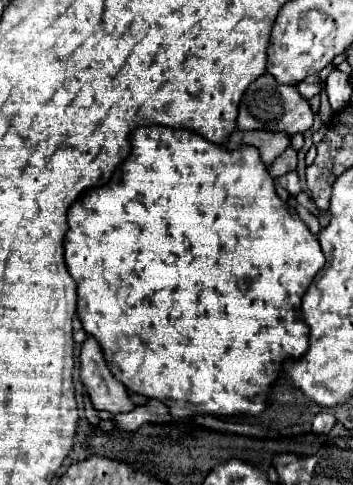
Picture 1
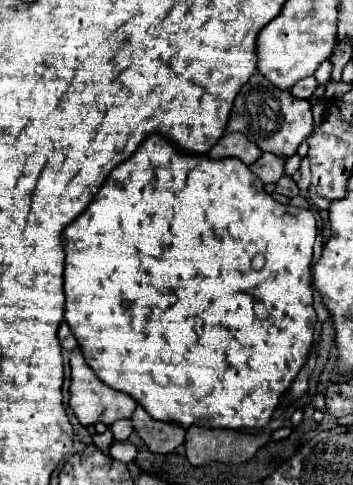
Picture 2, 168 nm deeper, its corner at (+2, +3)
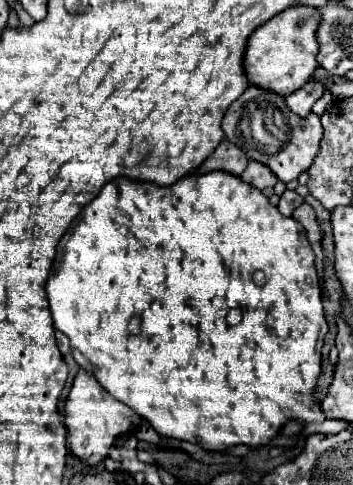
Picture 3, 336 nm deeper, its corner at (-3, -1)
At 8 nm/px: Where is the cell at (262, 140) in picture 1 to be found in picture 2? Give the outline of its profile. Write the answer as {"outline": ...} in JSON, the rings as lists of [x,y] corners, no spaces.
{"outline":[[[224,133],[222,139],[208,151],[208,157],[214,157],[214,159],[238,157],[246,165],[252,165],[254,159],[258,159],[260,155],[262,155],[262,149],[242,133]]]}

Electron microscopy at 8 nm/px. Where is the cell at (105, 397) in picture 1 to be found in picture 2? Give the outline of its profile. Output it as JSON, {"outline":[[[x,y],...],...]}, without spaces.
{"outline":[[[76,347],[72,351],[72,357],[70,357],[70,365],[72,365],[72,385],[70,385],[70,407],[72,411],[76,413],[78,421],[82,425],[94,425],[96,421],[104,421],[106,425],[112,425],[114,421],[118,419],[124,419],[124,417],[132,417],[134,409],[136,409],[136,401],[130,399],[130,395],[124,395],[122,391],[116,391],[116,389],[110,389],[106,387],[92,371],[92,367],[84,361],[84,355],[82,355],[82,349]]]}

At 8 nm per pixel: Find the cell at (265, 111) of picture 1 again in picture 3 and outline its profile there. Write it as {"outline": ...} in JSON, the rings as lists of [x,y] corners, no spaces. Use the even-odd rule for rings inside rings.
{"outline":[[[249,85],[245,93],[235,103],[231,103],[223,117],[223,131],[227,141],[241,147],[249,159],[267,165],[271,173],[283,183],[297,179],[313,165],[323,137],[319,115],[309,113],[305,119],[299,119],[287,109],[285,99],[281,95],[275,95],[273,91],[263,91],[255,85]],[[263,147],[275,147],[277,153],[265,155],[261,151]]]}

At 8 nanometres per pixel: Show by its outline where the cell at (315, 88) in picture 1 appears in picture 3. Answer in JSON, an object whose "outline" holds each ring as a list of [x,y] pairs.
{"outline":[[[309,81],[309,83],[305,83],[301,89],[297,89],[295,93],[287,95],[287,97],[285,97],[285,103],[287,103],[287,107],[289,107],[295,115],[305,117],[307,113],[311,113],[313,103],[315,103],[321,95],[323,95],[323,87],[319,87],[319,83],[315,83],[315,81]]]}

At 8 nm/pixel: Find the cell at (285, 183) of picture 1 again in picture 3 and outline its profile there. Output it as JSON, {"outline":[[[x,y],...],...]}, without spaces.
{"outline":[[[285,191],[283,195],[281,195],[281,199],[279,199],[279,211],[281,211],[281,215],[285,215],[285,217],[291,217],[293,215],[293,211],[299,207],[303,203],[303,197],[297,193],[297,191]]]}

